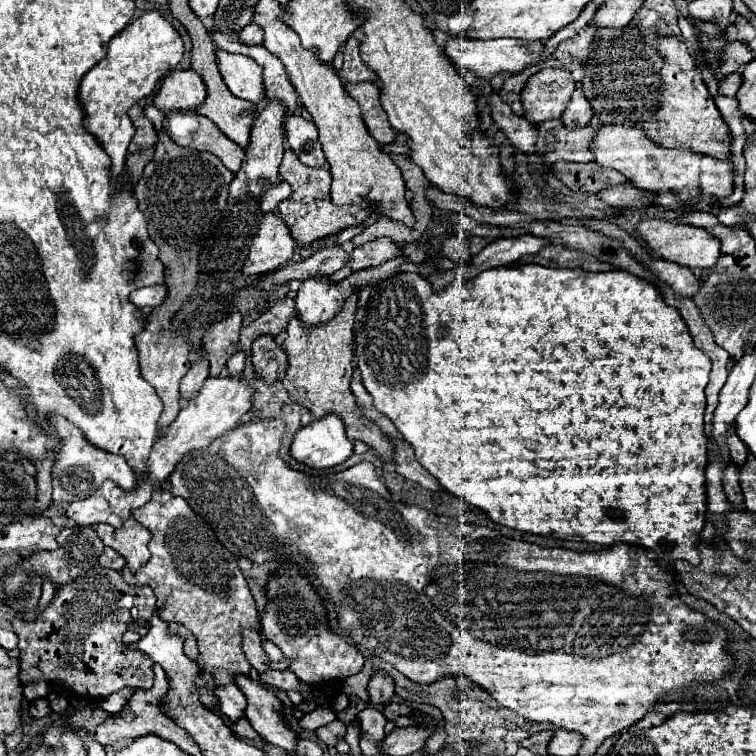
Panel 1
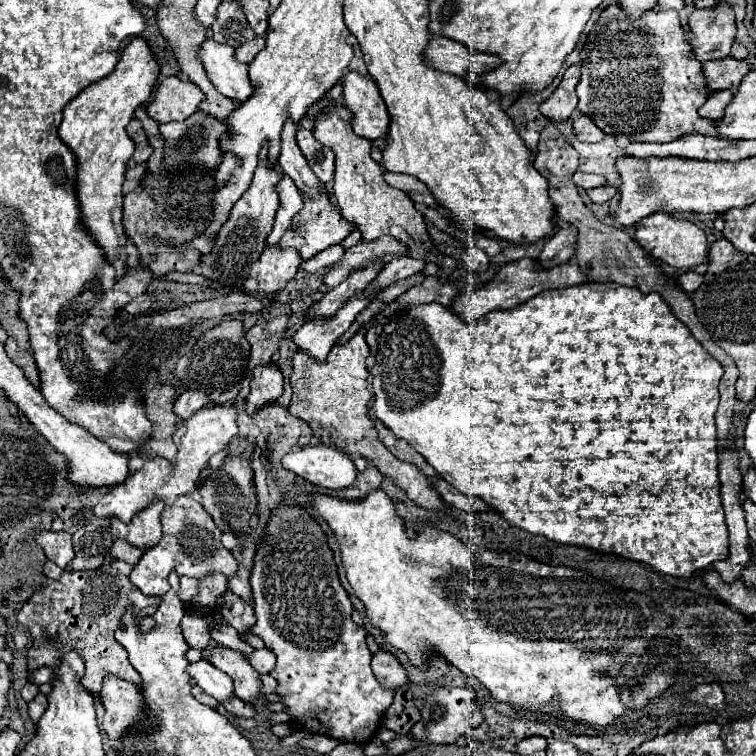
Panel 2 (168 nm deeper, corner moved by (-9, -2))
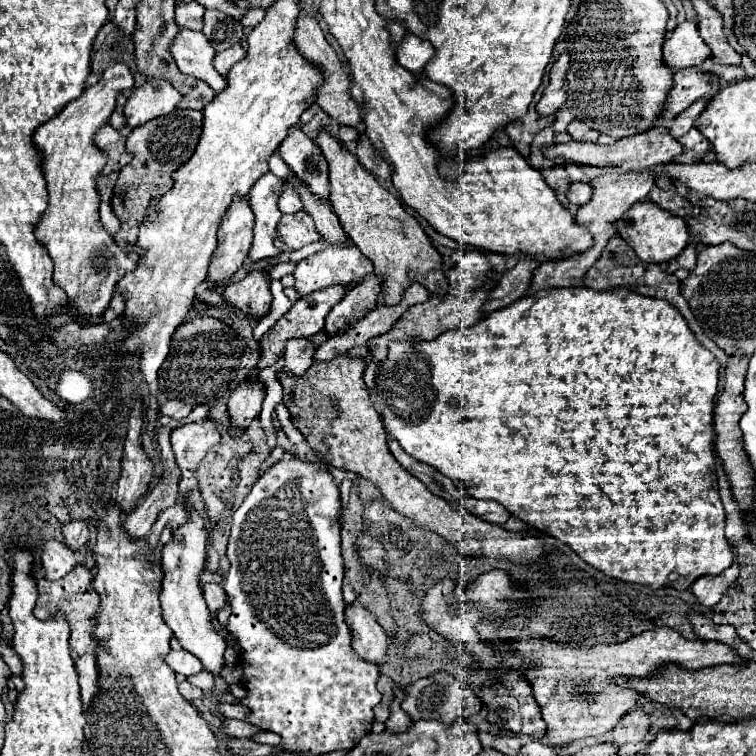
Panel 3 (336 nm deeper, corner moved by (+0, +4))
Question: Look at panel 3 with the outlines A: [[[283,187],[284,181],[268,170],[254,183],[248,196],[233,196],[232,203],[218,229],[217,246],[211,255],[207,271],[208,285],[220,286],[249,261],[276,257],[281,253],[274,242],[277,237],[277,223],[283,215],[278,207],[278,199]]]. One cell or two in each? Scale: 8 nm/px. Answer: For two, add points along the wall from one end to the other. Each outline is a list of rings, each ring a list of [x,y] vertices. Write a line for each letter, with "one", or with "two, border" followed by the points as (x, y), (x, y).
A: two, border (247, 196), (254, 218), (252, 241), (248, 251), (249, 260)

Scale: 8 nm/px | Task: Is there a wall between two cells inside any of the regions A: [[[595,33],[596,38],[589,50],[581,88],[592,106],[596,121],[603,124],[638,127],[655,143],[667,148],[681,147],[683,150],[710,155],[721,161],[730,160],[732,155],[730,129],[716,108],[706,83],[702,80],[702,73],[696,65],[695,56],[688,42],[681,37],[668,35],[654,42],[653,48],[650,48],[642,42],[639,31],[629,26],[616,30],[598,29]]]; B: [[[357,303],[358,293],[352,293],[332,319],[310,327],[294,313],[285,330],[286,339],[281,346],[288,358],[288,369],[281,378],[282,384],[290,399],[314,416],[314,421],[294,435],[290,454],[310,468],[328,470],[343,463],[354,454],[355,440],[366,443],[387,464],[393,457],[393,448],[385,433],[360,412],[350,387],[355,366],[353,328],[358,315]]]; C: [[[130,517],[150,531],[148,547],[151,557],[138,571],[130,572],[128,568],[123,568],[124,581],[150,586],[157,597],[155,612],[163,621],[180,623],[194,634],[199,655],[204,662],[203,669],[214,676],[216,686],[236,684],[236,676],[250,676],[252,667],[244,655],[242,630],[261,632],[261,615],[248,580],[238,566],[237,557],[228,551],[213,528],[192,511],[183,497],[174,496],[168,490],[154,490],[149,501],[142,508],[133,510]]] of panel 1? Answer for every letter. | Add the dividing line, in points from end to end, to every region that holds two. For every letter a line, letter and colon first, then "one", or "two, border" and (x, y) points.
A: one
B: two, border (314, 420), (324, 413), (334, 412), (345, 425), (346, 435), (353, 441)
C: one

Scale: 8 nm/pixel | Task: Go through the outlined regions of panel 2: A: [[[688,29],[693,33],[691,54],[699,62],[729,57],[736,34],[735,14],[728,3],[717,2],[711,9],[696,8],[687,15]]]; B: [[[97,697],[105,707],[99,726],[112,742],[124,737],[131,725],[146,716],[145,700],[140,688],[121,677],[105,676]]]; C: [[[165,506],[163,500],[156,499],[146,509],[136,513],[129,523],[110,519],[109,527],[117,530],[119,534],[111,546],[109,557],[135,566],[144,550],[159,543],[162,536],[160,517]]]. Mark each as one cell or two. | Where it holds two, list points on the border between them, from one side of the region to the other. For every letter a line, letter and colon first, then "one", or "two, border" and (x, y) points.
A: one
B: one
C: two, border (118, 538), (128, 540), (132, 544), (144, 549)

